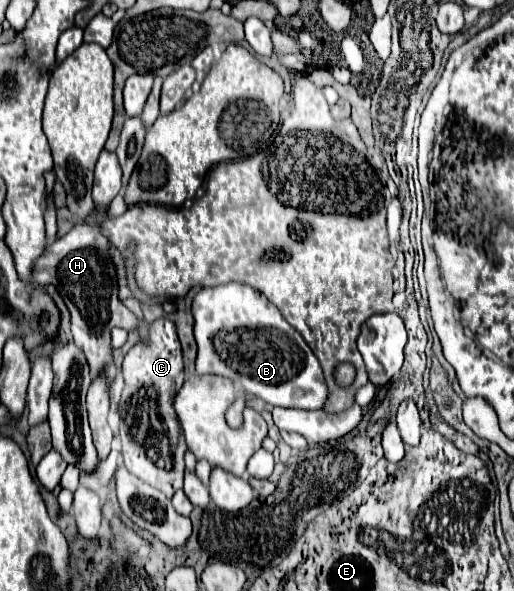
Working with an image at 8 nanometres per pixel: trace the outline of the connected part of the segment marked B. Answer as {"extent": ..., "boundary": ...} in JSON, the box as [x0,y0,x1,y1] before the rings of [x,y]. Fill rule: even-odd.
{"extent":[192,282,328,410],"boundary":[[[230,282],[202,288],[192,302],[194,338],[198,344],[196,372],[220,374],[234,380],[244,392],[272,406],[322,410],[328,404],[328,386],[318,358],[280,314],[276,306],[248,284]]]}

